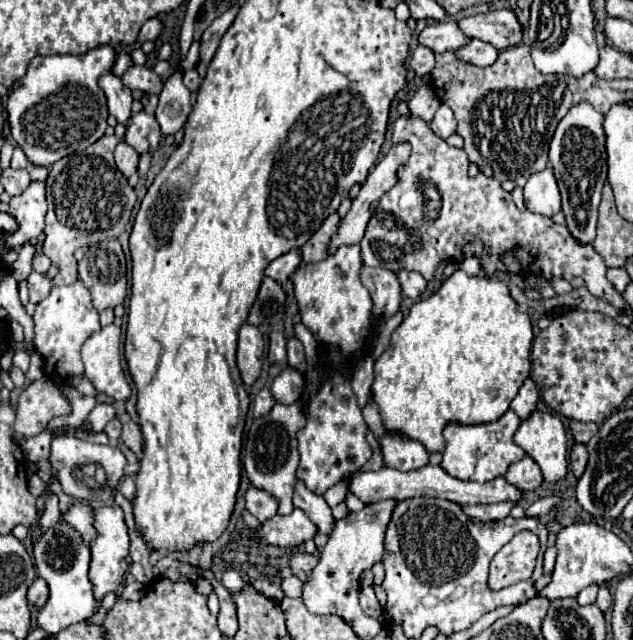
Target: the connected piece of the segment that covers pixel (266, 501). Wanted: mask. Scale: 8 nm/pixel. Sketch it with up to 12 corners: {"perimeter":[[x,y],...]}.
{"perimeter":[[250,487],[246,493],[246,509],[266,521],[276,515],[278,501]]}

